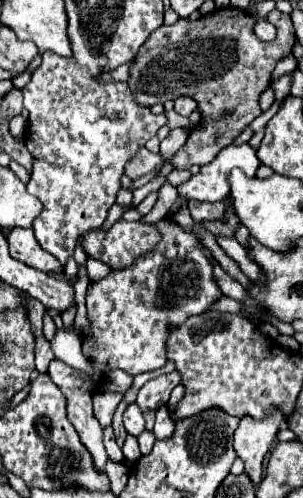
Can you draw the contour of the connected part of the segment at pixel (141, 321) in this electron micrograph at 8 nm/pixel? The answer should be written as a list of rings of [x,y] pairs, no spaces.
[[[172,218],[154,222],[160,232],[160,242],[146,254],[138,256],[132,266],[114,270],[98,282],[90,282],[86,294],[90,330],[82,352],[94,374],[76,370],[62,360],[52,360],[48,366],[50,378],[60,386],[68,400],[68,420],[72,420],[80,440],[92,452],[96,468],[104,470],[108,454],[102,444],[102,426],[92,412],[92,396],[102,388],[112,370],[124,370],[132,376],[162,368],[166,364],[166,342],[172,328],[184,324],[190,316],[204,314],[224,294],[214,278],[214,258],[206,256],[202,240],[186,232]]]

